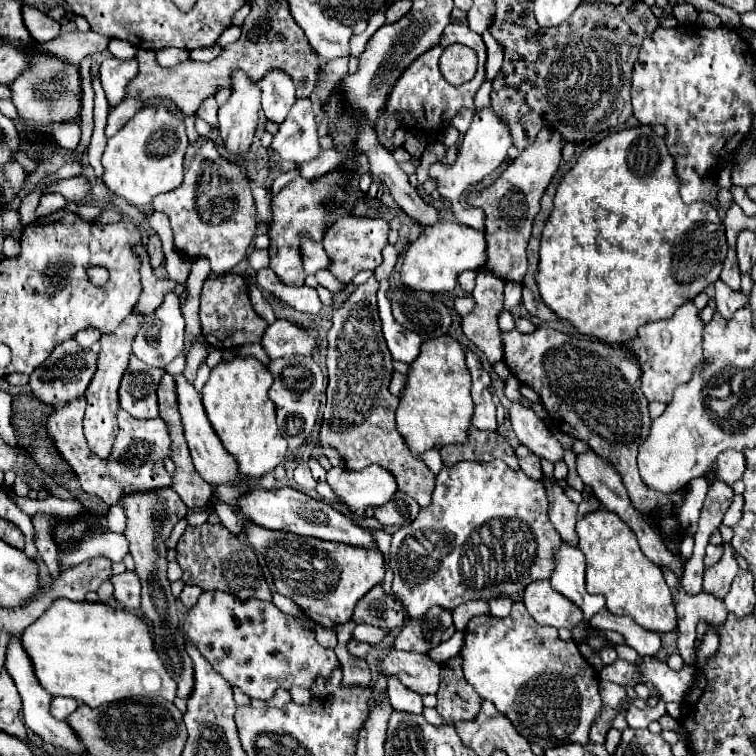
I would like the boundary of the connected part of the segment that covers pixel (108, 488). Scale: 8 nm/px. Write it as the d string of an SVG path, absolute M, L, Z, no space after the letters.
M78 397L68 403L68 407L56 409L46 419L46 433L50 441L54 443L60 457L70 465L70 469L76 473L82 489L88 495L100 497L106 505L116 505L124 495L132 493L146 493L156 489L166 489L172 486L171 475L164 469L164 455L170 453L170 435L166 429L166 423L156 419L134 419L124 409L118 409L118 437L112 447L110 457L104 461L98 455L94 455L88 449L88 443L82 433L82 417L86 409L86 397Z

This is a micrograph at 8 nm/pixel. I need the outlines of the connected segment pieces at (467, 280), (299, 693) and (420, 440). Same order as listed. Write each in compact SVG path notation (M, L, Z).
M478 269L478 271L466 271L466 273L460 275L458 285L460 285L460 289L462 289L466 295L472 293L472 289L474 289L474 279L476 279L478 273L480 273L480 269Z
M290 687L288 689L288 693L292 695L292 699L296 701L296 703L312 703L316 697L310 693L310 689L306 689L306 687Z
M440 335L424 341L420 355L410 363L404 391L398 395L400 405L396 409L396 427L414 457L432 447L464 443L464 435L470 427L474 411L470 397L470 371L464 359L464 347L454 337Z

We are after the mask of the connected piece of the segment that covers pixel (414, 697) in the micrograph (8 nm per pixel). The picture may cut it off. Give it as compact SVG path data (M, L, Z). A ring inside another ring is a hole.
M388 677L388 697L390 697L390 703L396 711L404 711L404 713L422 713L424 707L422 707L422 697L404 687L396 677Z

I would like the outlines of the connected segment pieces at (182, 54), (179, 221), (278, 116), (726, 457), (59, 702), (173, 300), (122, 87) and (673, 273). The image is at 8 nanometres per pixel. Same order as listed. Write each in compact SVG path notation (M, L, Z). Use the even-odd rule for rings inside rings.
M176 47L160 49L160 51L156 51L156 59L158 59L158 63L162 67L174 67L174 65L178 65L178 63L182 63L182 61L188 59L188 51L176 49Z
M200 137L184 157L184 181L178 189L158 195L152 209L170 217L174 247L186 259L206 257L216 275L232 271L246 255L256 235L256 207L248 187L248 171L224 161L212 141Z
M274 71L260 81L260 89L262 89L262 111L266 121L280 125L286 119L292 103L296 101L292 79L288 79L288 75L284 75L282 71Z
M724 451L718 455L716 459L716 473L718 473L718 479L732 485L734 481L742 479L744 475L744 469L746 469L746 459L744 459L744 453L742 451Z
M54 697L54 699L52 699L50 713L52 713L56 719L66 719L76 707L78 707L78 701L72 699L72 697Z
M166 293L164 295L164 301L162 305L154 311L154 317L160 321L160 323L144 323L140 327L140 331L136 333L134 337L134 343L132 343L132 353L142 359L144 363L152 365L152 367L160 367L164 369L174 357L182 355L184 353L184 317L180 313L180 299L176 293Z
M108 57L100 65L100 81L108 101L108 107L114 109L126 97L126 87L132 81L132 71L138 71L136 59L120 61L116 57Z
M640 125L634 129L624 129L624 131L612 133L612 135L604 137L600 143L584 149L582 155L578 157L576 165L562 177L562 181L556 189L556 195L554 195L554 209L542 231L540 265L538 265L538 273L536 273L536 283L538 283L544 305L548 309L552 309L556 313L556 317L570 321L582 335L596 337L610 345L620 345L620 343L624 343L624 339L634 339L638 327L642 327L650 321L670 319L676 307L680 307L686 301L692 301L708 285L716 283L726 251L728 251L728 245L726 245L726 235L724 235L724 223L720 221L716 209L702 201L684 205L684 201L680 199L680 193L678 193L678 179L674 173L672 155L668 155L664 139L658 137L648 125Z

